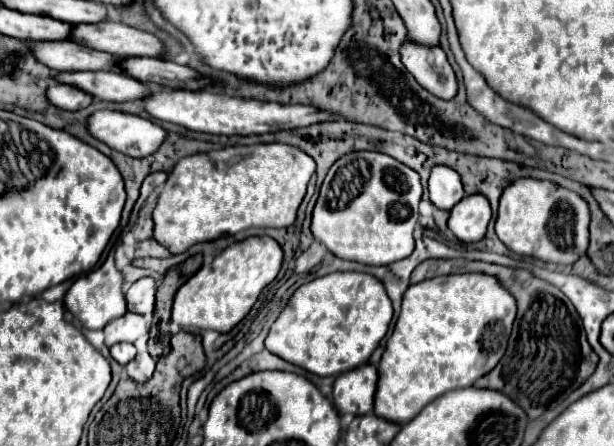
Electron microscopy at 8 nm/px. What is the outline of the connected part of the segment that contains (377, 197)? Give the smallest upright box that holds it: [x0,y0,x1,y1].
[312,151,422,265]

